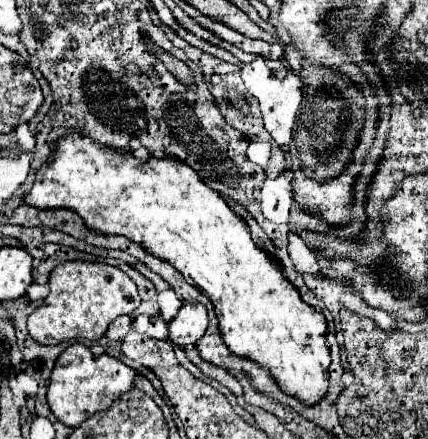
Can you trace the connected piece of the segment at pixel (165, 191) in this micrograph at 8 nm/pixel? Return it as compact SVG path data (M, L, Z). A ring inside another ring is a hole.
M78 131L56 139L52 151L54 157L38 171L32 189L24 195L24 203L36 209L76 211L92 231L100 235L122 235L140 243L154 257L172 263L192 287L212 301L218 317L218 331L232 355L258 363L286 395L292 395L306 405L324 399L330 367L326 317L300 299L296 287L282 275L278 265L252 241L244 219L238 217L222 195L212 191L190 165L172 157L150 157L148 161L140 161L128 151L108 149Z

